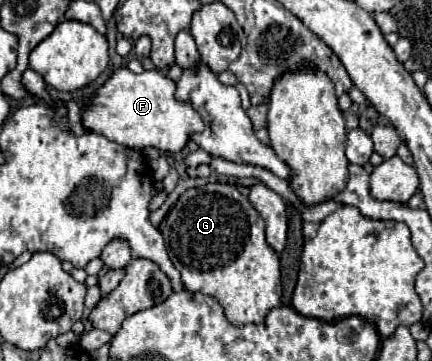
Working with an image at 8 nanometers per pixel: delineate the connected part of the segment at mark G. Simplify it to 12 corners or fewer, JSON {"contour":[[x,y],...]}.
{"contour":[[231,184],[189,188],[161,232],[185,290],[233,326],[281,304],[265,222]]}

